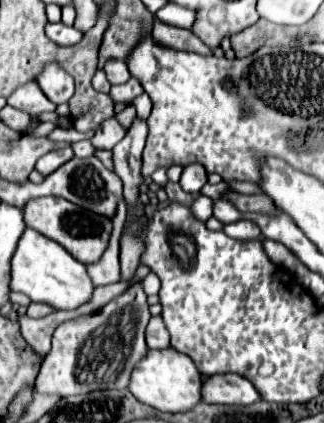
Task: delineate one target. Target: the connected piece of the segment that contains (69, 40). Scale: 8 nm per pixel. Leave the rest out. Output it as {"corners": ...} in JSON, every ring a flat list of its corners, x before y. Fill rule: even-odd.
{"corners":[[49,22,45,26,45,34,59,46,73,46,83,38,83,34,79,30,75,30,73,26,65,26,63,22,57,22,57,24]]}

